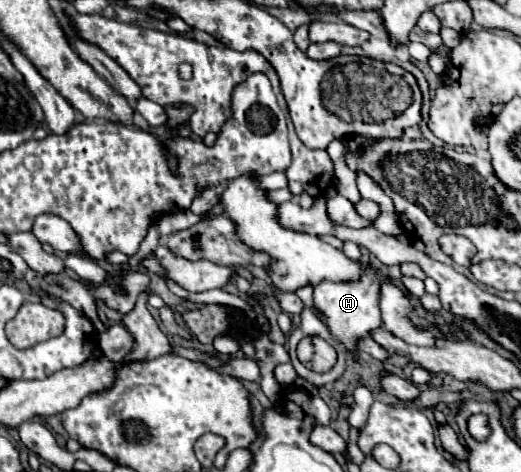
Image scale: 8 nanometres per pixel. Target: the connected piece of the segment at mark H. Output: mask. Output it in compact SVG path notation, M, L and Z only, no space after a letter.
M362 265L362 275L358 281L342 281L342 283L322 281L314 287L314 305L324 313L332 335L336 335L338 341L350 351L356 349L356 339L368 337L372 329L382 325L380 283L382 283L382 275L368 265Z

